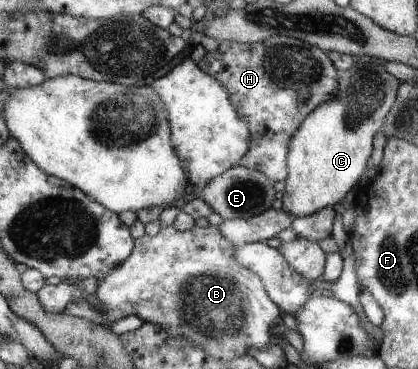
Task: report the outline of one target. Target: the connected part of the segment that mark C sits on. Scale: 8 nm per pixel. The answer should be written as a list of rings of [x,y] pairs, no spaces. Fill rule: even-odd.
[[[366,55],[356,56],[354,59],[355,63],[348,71],[339,72],[341,90],[334,97],[334,101],[324,103],[314,110],[293,137],[287,163],[289,175],[285,180],[282,205],[284,211],[288,211],[288,215],[292,213],[295,218],[308,217],[326,209],[328,205],[334,205],[340,199],[344,200],[344,195],[354,187],[356,179],[366,171],[366,161],[372,155],[374,135],[382,129],[384,119],[393,110],[394,101],[397,101],[396,89],[401,82],[382,67],[382,60]]]

